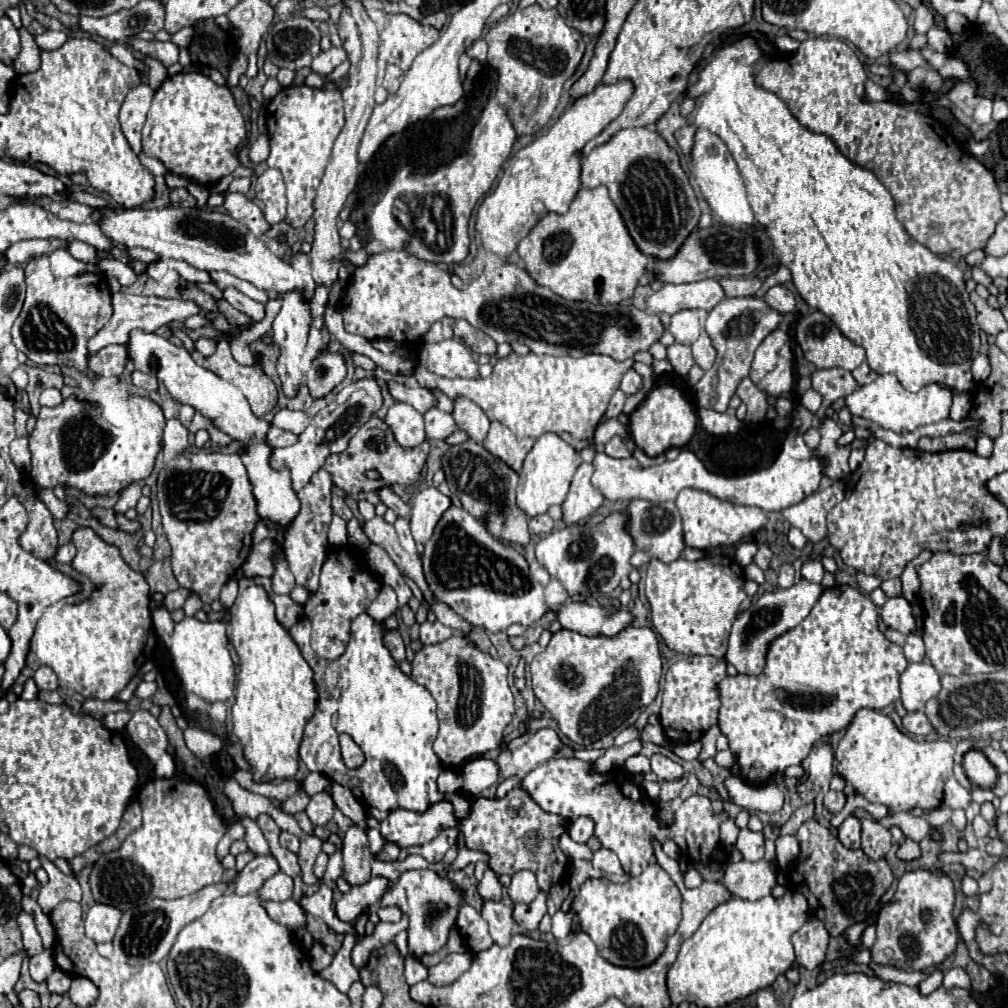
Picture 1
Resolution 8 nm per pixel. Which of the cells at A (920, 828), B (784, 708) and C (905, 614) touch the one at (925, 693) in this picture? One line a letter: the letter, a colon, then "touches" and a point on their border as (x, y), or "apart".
A: apart
B: touches (899, 682)
C: apart

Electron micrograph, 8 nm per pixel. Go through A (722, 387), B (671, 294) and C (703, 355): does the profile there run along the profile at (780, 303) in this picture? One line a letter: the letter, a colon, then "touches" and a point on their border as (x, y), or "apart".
A: touches (773, 307)
B: apart
C: apart

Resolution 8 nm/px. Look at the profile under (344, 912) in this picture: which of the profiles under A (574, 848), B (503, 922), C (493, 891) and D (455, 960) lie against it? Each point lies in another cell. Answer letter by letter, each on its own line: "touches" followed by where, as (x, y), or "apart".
A: apart
B: apart
C: apart
D: apart

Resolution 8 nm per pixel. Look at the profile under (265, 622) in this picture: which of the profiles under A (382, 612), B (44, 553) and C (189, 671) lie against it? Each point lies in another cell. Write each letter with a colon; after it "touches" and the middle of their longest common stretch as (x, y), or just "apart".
A: apart
B: apart
C: touches (235, 685)

